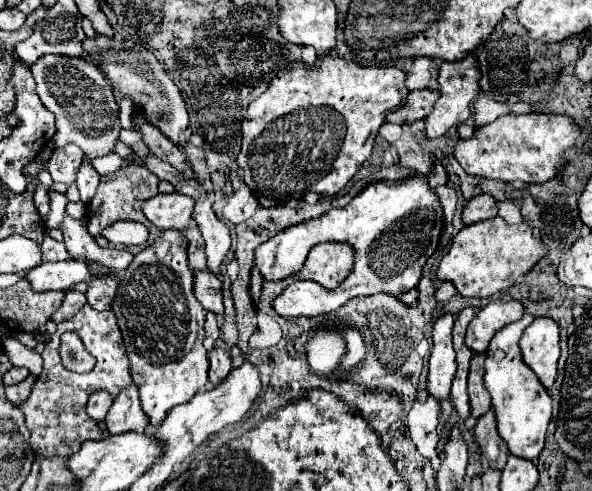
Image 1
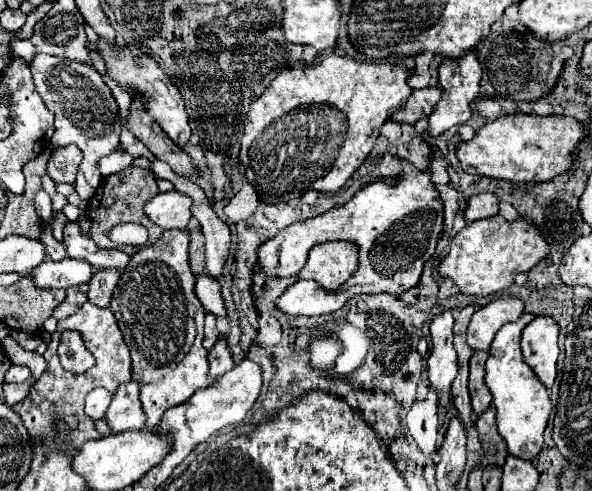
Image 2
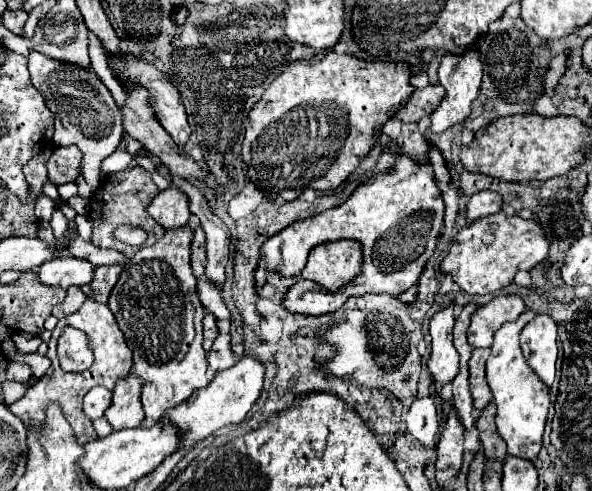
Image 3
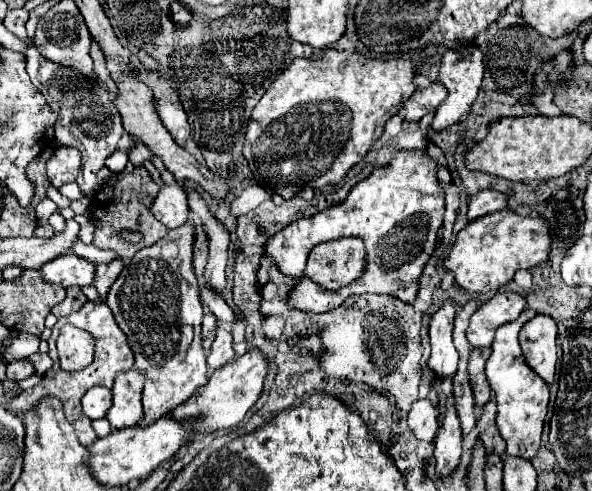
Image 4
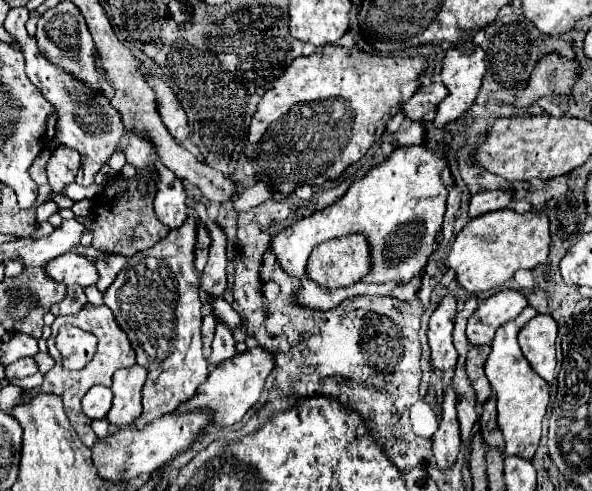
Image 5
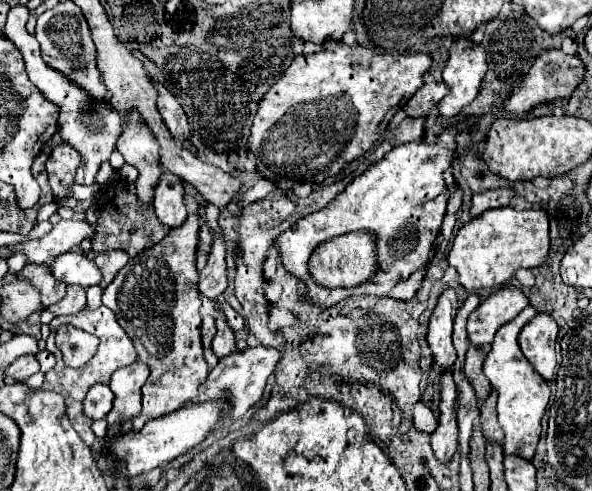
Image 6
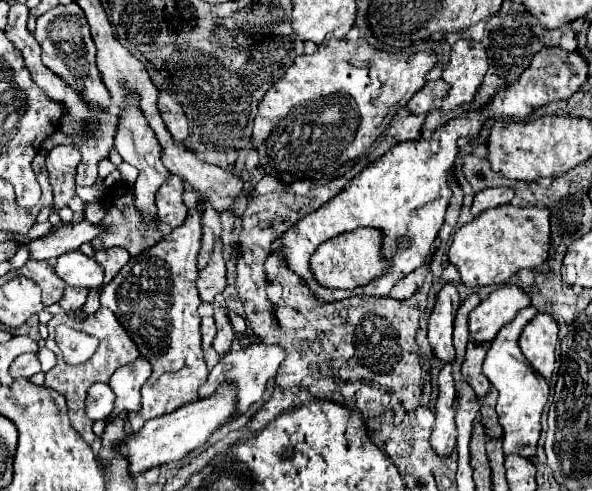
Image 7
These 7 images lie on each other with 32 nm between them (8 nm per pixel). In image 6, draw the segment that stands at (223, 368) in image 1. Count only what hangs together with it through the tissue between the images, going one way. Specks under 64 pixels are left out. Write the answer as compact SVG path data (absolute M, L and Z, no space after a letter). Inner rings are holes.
M216 310L216 328L218 328L218 332L212 340L212 350L218 358L224 358L224 356L228 356L228 352L236 350L236 338L234 338L234 332L228 326L222 310Z

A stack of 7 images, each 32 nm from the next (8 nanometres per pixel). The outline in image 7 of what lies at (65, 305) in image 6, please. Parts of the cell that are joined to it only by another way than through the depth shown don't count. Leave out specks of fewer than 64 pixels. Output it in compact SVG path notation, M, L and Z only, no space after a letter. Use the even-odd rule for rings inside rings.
M66 286L64 296L58 303L50 306L48 310L54 315L63 311L70 313L84 305L86 296L88 296L88 288Z

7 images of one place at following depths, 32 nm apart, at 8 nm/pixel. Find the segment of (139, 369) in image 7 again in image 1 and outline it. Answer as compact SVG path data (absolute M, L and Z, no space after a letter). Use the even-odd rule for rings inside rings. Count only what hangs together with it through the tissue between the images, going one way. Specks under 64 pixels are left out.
M130 384L122 388L108 410L106 426L110 434L122 434L122 432L144 432L148 424L148 416L144 414L140 400L138 400L138 386Z

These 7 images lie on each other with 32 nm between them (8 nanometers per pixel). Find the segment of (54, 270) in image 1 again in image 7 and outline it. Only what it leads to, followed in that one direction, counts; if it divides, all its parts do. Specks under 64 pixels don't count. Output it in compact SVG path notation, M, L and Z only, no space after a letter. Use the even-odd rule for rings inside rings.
M80 250L60 256L54 264L54 270L70 286L96 288L102 286L104 280L104 268L96 264L94 258L84 256Z

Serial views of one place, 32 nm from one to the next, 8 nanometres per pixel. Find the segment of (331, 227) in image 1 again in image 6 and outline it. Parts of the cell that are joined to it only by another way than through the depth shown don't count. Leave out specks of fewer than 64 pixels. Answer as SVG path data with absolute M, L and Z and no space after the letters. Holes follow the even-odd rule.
M476 118L462 120L454 126L444 128L434 144L428 142L408 142L392 148L380 162L368 166L368 170L356 176L342 194L338 194L328 206L318 212L312 212L300 218L292 228L280 234L276 240L280 248L282 264L288 272L306 282L308 292L306 298L328 308L338 304L344 298L358 294L372 296L388 296L396 282L408 278L414 270L426 266L432 244L440 232L446 204L450 198L450 190L444 182L444 170L452 166L454 160L454 142L458 134L472 134L476 128ZM352 230L372 230L378 238L378 260L380 272L372 276L366 284L360 284L350 290L330 290L324 286L316 286L308 272L308 258L316 246L334 236L352 232Z

